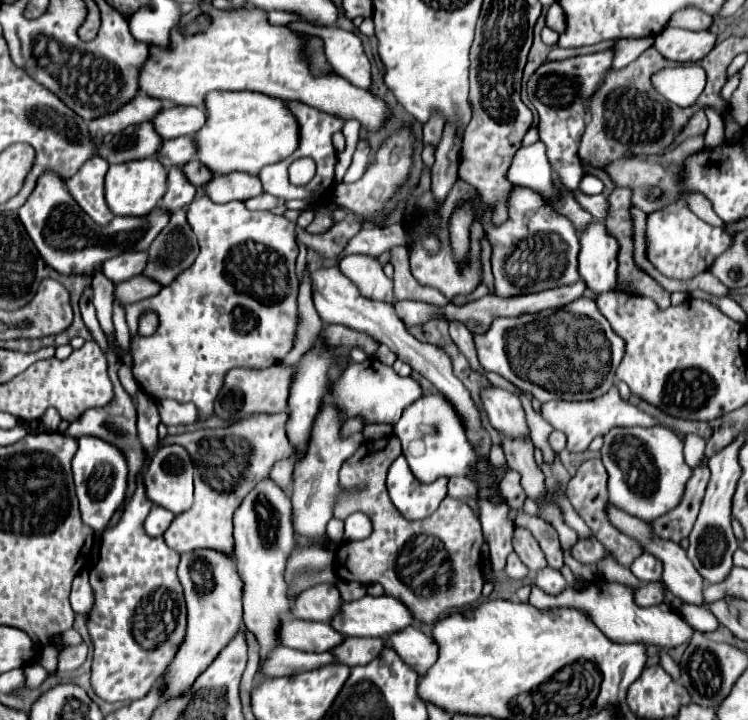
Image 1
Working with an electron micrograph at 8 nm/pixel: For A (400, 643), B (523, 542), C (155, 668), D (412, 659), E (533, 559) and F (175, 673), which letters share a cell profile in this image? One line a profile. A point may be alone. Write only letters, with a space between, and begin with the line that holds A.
A D
B E
C
F

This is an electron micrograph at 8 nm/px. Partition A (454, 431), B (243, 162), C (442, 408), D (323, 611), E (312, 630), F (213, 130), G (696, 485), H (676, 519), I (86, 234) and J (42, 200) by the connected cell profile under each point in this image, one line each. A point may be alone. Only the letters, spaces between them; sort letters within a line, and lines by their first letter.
A C
B F
D
E
G H
I J

